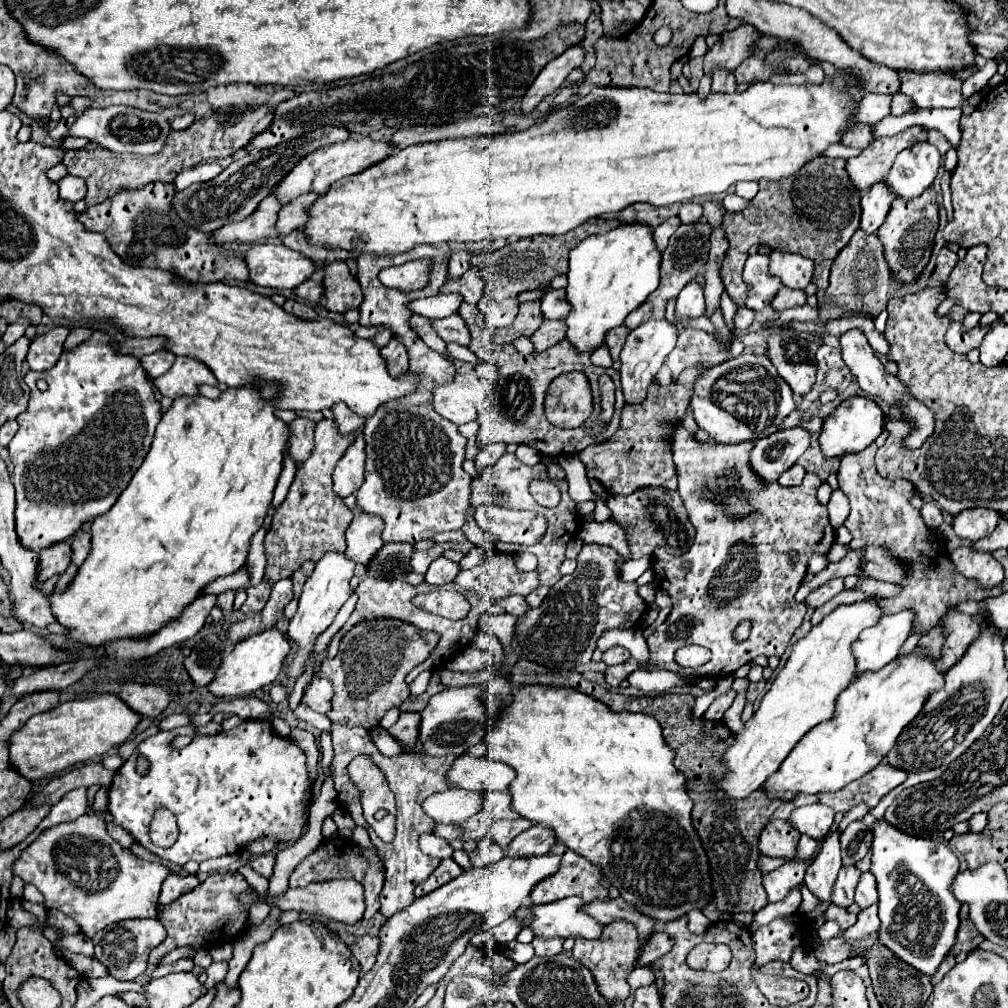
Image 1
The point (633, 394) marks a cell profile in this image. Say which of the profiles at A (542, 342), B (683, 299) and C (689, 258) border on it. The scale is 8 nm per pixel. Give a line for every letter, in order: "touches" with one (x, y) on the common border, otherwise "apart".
A: apart
B: touches (673, 325)
C: touches (646, 322)

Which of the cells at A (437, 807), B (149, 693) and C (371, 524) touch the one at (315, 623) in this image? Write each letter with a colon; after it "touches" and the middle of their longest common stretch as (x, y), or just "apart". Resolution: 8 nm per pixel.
A: apart
B: apart
C: touches (350, 559)

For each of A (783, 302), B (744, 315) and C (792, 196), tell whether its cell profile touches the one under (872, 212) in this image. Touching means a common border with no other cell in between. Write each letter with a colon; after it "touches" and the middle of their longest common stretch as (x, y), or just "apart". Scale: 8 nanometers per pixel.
A: apart
B: apart
C: touches (861, 211)

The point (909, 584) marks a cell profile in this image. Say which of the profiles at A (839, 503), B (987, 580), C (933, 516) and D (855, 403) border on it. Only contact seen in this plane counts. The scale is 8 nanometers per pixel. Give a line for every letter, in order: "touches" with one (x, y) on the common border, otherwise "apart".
A: touches (849, 503)
B: touches (970, 577)
C: touches (924, 521)
D: touches (858, 452)

